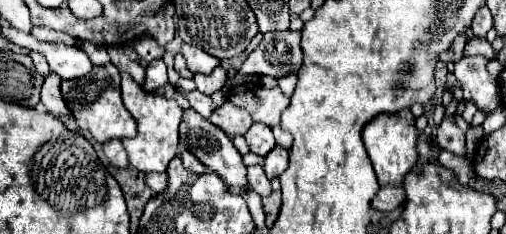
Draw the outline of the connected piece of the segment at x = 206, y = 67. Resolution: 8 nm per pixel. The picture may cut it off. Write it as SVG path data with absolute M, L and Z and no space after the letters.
M183 45L181 55L185 57L189 71L193 71L193 73L209 75L215 67L221 65L219 59L213 59L213 55L205 53L205 51L201 51L199 47L193 47L193 45Z

